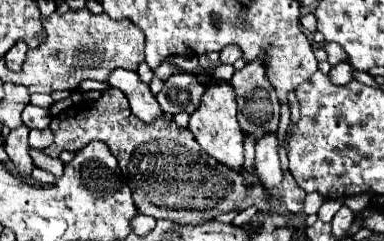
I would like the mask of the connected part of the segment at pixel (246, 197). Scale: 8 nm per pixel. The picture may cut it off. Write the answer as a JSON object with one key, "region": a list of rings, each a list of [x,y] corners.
{"region":[[[113,87],[103,91],[97,101],[81,101],[59,113],[51,119],[49,129],[53,131],[55,141],[43,149],[47,157],[57,157],[61,151],[79,151],[89,145],[89,141],[107,143],[133,191],[137,209],[155,219],[171,219],[179,225],[201,225],[211,221],[215,213],[245,209],[249,205],[255,205],[258,212],[268,213],[273,210],[267,201],[269,197],[281,197],[287,207],[301,211],[307,195],[297,187],[289,171],[285,171],[283,183],[277,185],[275,191],[261,189],[257,177],[247,189],[241,173],[235,173],[205,155],[189,129],[179,129],[169,117],[163,117],[157,123],[143,123],[131,113],[125,93]]]}

